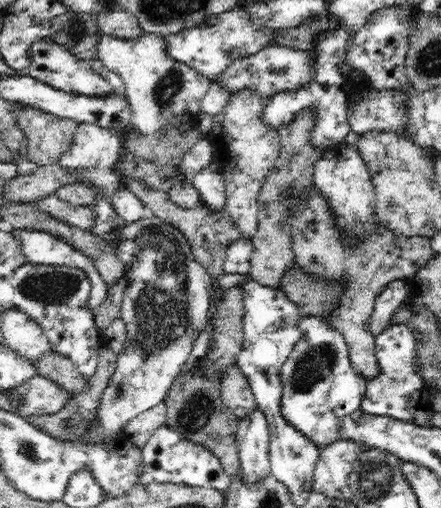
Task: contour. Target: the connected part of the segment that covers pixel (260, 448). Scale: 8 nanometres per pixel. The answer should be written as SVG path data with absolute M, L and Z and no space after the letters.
M254 408L249 416L238 421L235 436L242 476L248 484L258 483L271 474L270 429L266 415L260 408Z

